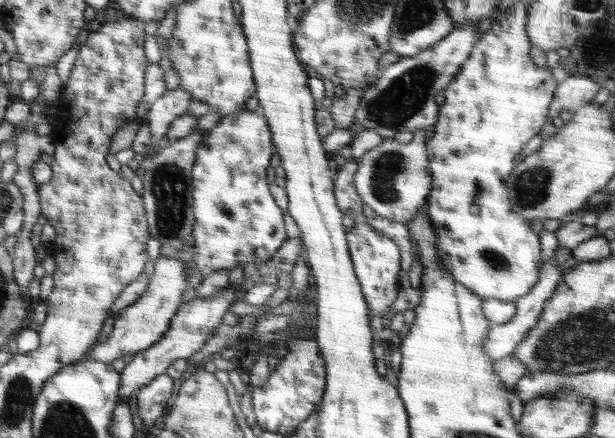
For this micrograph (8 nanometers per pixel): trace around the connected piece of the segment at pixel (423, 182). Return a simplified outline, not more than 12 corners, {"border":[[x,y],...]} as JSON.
{"border":[[425,130],[383,139],[358,159],[357,193],[406,224],[432,179]]}

